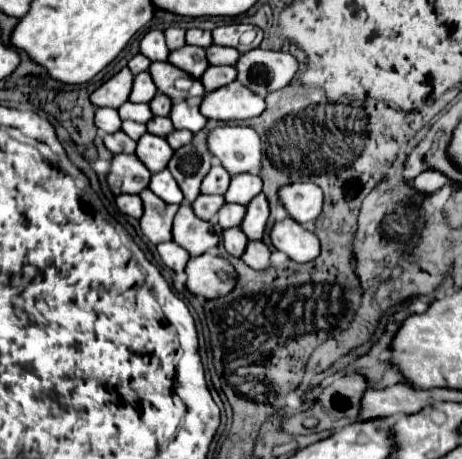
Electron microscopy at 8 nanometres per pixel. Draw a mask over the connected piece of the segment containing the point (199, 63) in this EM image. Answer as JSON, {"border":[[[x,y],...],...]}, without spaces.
{"border":[[[183,46],[183,48],[175,50],[175,52],[171,52],[167,62],[171,62],[173,66],[185,70],[193,78],[201,78],[205,68],[209,66],[209,62],[205,58],[205,50],[199,48],[199,46]]]}

